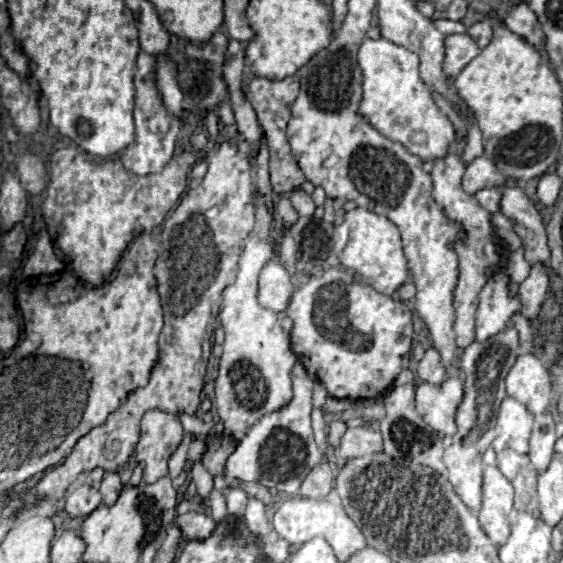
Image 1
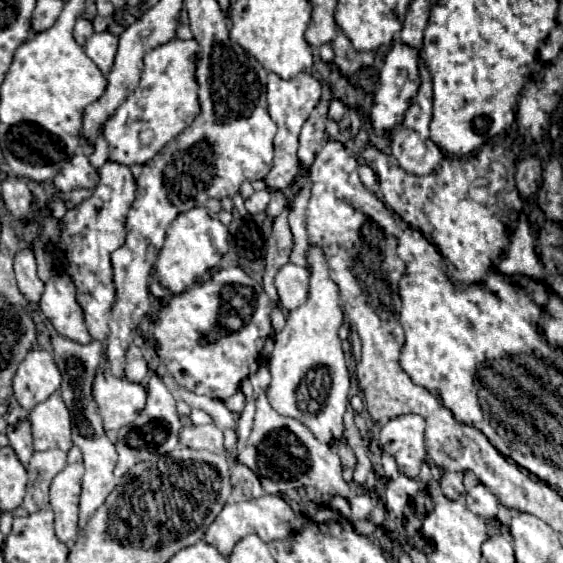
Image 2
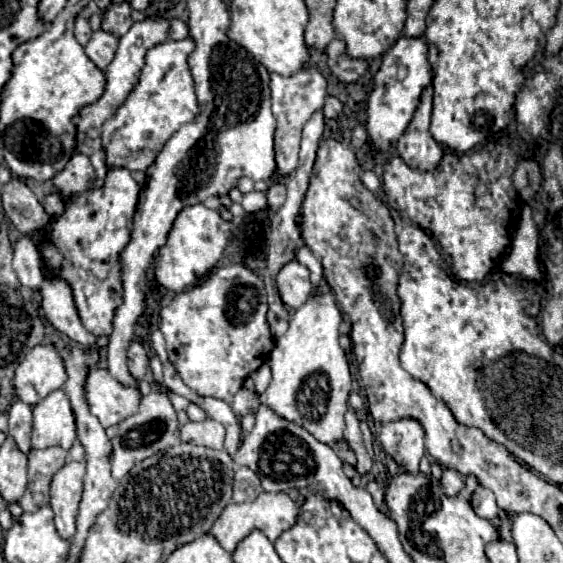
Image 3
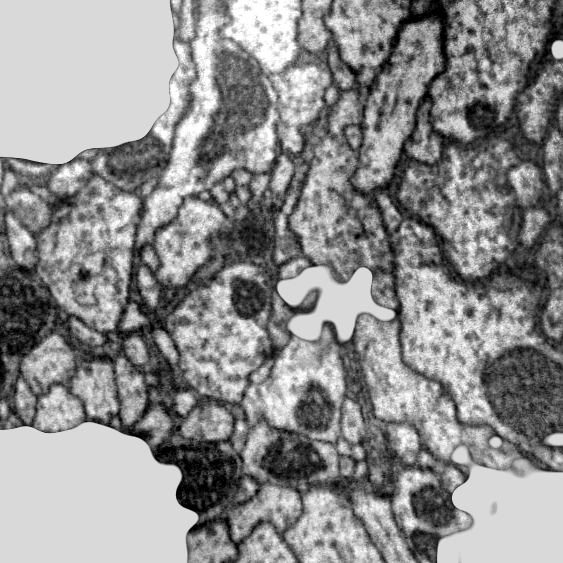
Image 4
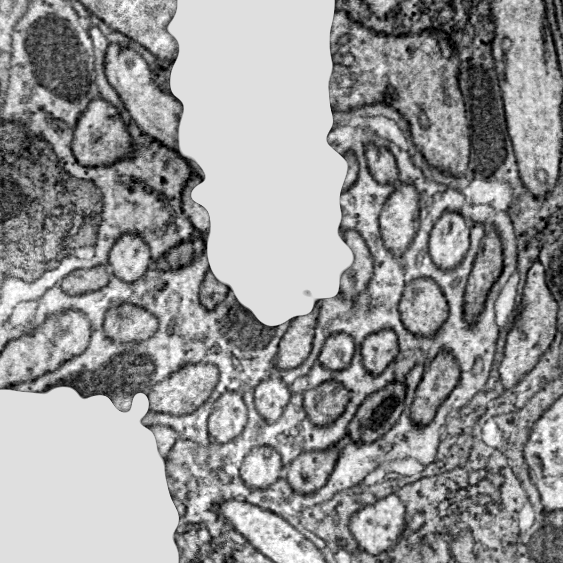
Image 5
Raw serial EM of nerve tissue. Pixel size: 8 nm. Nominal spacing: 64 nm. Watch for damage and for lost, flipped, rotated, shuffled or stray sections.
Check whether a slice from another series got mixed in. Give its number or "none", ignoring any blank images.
5

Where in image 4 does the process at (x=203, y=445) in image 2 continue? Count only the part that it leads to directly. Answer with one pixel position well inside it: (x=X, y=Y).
(x=210, y=422)

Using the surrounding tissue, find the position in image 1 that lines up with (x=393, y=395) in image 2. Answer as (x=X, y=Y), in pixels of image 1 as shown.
(x=169, y=395)

